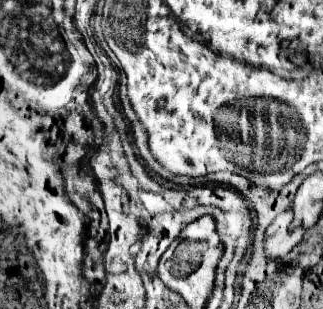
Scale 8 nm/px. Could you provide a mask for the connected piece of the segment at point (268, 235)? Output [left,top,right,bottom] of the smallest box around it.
[264,211,304,261]

